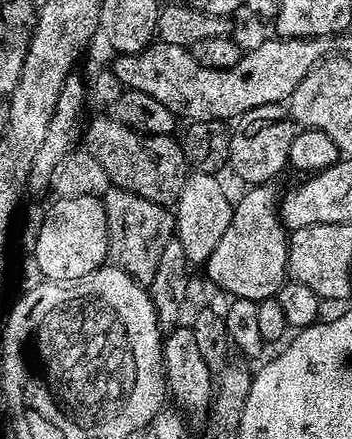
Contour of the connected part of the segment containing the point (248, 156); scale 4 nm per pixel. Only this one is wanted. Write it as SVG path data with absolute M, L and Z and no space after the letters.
M266 104L238 117L235 126L231 132L230 171L235 171L247 186L271 184L274 176L288 167L289 146L293 146L297 131L288 109L283 104Z

